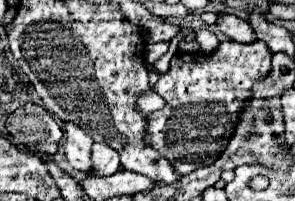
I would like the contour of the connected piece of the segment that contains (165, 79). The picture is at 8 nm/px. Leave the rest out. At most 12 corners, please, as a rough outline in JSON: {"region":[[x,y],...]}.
{"region":[[264,41],[176,53],[144,143],[212,165],[270,73]]}

